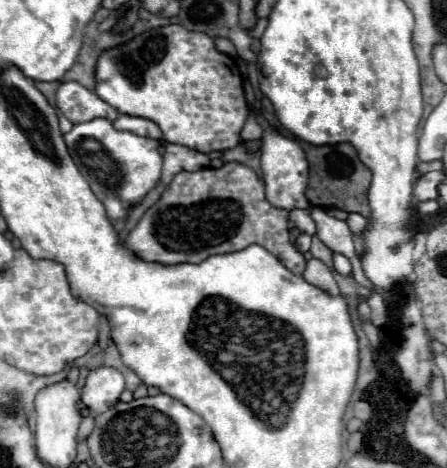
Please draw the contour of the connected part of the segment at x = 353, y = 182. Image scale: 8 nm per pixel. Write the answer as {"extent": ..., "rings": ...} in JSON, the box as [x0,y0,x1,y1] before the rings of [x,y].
{"extent":[303,145,371,217],"rings":[[[303,145],[303,151],[309,161],[309,191],[307,199],[317,207],[337,207],[347,213],[361,213],[369,217],[367,189],[371,185],[369,169],[359,161],[351,145]]]}

